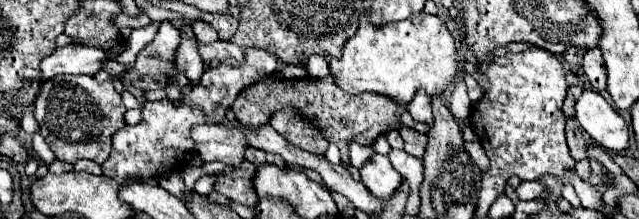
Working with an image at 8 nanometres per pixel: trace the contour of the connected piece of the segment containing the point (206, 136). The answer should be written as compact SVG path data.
M197 125L191 131L191 137L203 161L223 161L233 167L243 163L245 149L249 147L247 137L239 131L239 127Z

